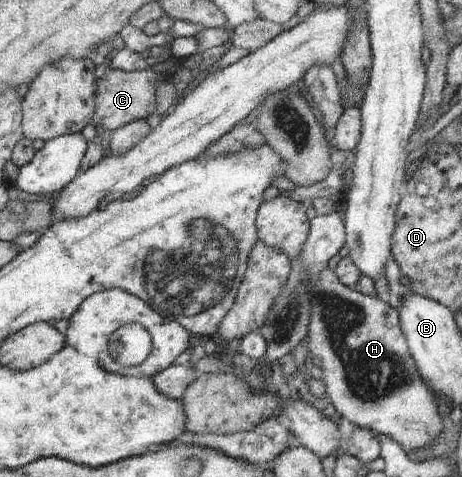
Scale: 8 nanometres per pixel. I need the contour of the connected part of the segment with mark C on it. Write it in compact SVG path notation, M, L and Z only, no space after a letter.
M173 62L167 67L150 67L147 70L124 72L124 70L108 67L106 63L99 71L96 104L91 124L114 131L130 122L147 120L157 110L156 86L158 86L158 78L166 71L166 68L172 71L175 67Z

